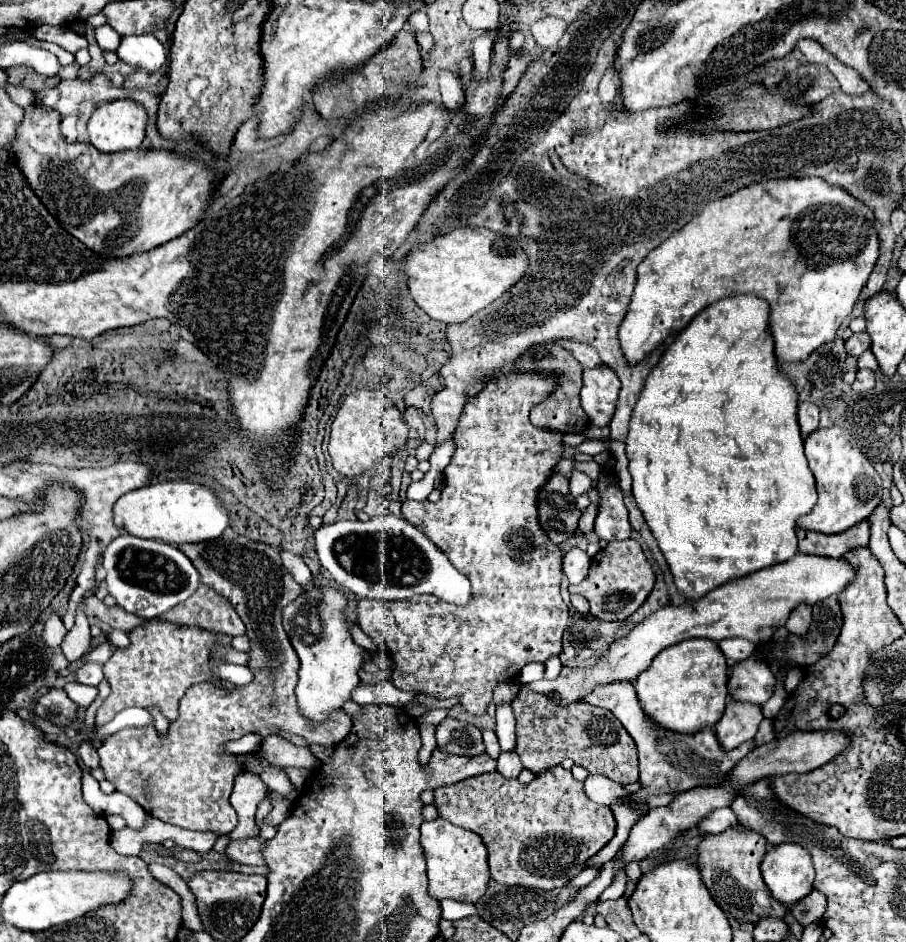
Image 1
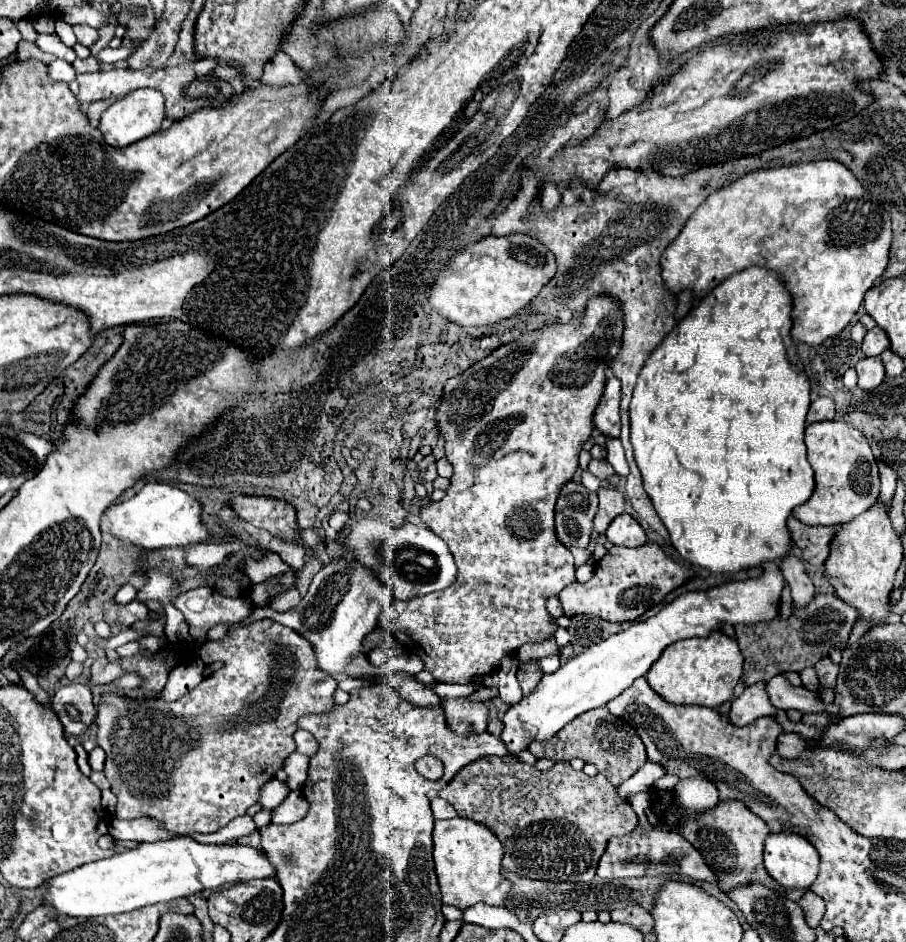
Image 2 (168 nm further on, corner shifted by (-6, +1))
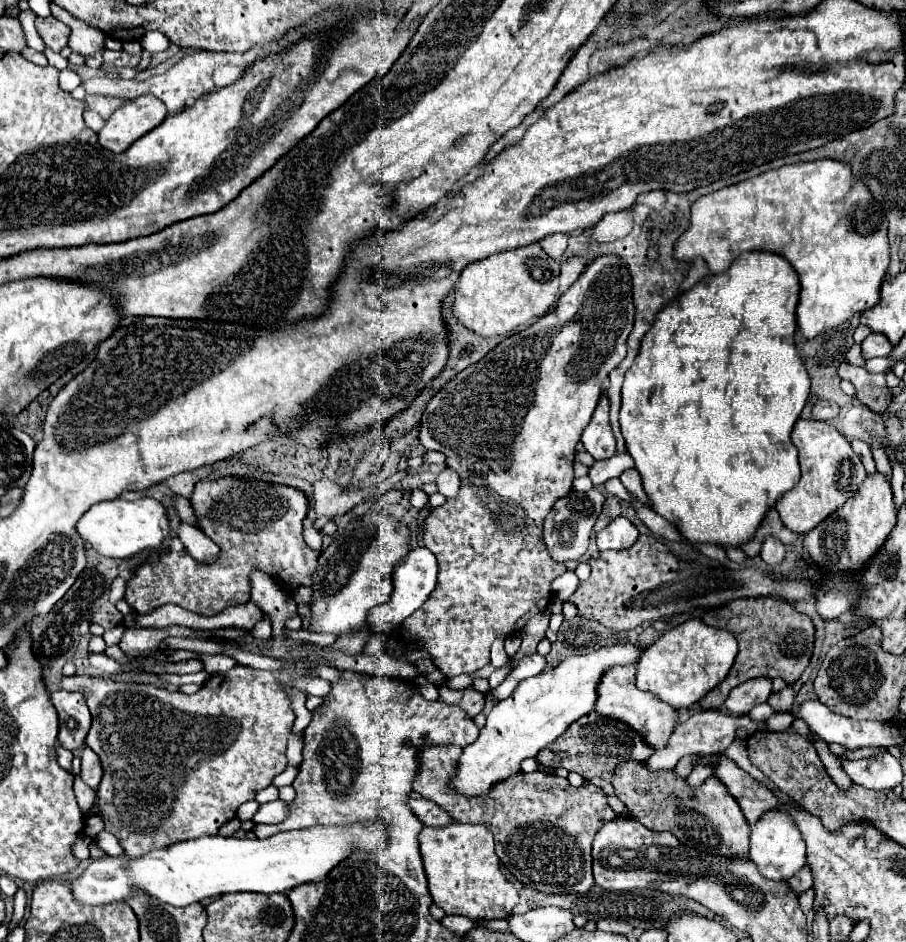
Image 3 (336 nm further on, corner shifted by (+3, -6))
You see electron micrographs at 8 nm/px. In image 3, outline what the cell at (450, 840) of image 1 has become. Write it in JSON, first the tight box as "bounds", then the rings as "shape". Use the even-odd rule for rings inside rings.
{"bounds":[419,823,519,921],"shape":[[[453,823],[447,827],[423,827],[419,851],[427,873],[429,893],[447,915],[463,915],[473,921],[507,919],[519,903],[519,893],[499,869],[493,849],[493,833],[483,825]]]}

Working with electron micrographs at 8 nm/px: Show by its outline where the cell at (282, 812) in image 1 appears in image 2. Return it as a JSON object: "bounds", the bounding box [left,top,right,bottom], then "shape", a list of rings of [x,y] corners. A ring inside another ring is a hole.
{"bounds":[284,752,308,790],"shape":[[[294,752],[284,764],[284,772],[288,774],[286,786],[290,790],[300,790],[308,780],[308,758],[298,754],[298,752]]]}

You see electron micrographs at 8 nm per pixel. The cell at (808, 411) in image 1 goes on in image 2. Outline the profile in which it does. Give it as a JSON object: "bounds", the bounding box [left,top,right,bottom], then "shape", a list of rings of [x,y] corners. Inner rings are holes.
{"bounds":[806,398,834,422],"shape":[[[814,398],[806,416],[806,422],[824,422],[834,418],[834,400],[832,398]]]}

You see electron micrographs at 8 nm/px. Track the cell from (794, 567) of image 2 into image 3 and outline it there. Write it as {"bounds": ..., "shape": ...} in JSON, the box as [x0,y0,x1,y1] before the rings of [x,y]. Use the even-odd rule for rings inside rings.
{"bounds":[761,537,785,567],"shape":[[[765,537],[763,545],[761,545],[761,559],[771,565],[771,567],[777,567],[781,565],[783,557],[785,557],[785,547],[783,543],[777,539],[777,537]]]}

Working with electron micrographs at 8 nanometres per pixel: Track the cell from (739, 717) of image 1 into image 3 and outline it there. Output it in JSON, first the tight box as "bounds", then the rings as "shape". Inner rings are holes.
{"bounds":[725,677,771,715],"shape":[[[757,677],[757,679],[749,679],[741,685],[737,685],[727,701],[725,701],[725,707],[731,711],[731,713],[737,713],[737,715],[745,715],[751,707],[759,705],[759,703],[765,703],[771,695],[771,679],[769,677]]]}

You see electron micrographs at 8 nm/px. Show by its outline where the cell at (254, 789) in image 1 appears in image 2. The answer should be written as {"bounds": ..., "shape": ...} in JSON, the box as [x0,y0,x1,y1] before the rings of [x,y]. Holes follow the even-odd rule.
{"bounds":[256,778,288,810],"shape":[[[272,778],[270,780],[270,784],[266,782],[264,786],[262,786],[262,790],[260,790],[262,794],[258,796],[258,800],[256,800],[256,804],[258,806],[262,806],[264,810],[274,810],[274,808],[278,808],[280,804],[282,804],[282,800],[288,796],[288,788],[286,788],[286,784],[282,784],[280,780],[276,780],[276,778]]]}

